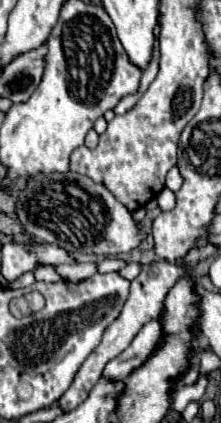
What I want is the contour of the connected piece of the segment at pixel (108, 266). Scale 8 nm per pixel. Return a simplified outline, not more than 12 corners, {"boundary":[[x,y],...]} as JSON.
{"boundary":[[105,259],[98,263],[99,273],[119,271],[126,263],[120,259]]}

